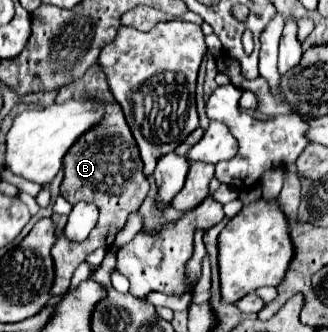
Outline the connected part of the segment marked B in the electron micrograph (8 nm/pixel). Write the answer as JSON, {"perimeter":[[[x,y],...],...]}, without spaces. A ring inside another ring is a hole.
{"perimeter":[[[93,65],[83,79],[61,87],[59,95],[57,95],[57,103],[65,103],[69,99],[77,99],[77,101],[97,101],[105,107],[105,115],[103,119],[87,129],[75,143],[73,147],[67,151],[65,159],[63,159],[63,183],[61,183],[61,195],[69,201],[69,203],[77,203],[77,201],[91,201],[99,207],[99,223],[95,225],[95,229],[89,233],[89,237],[85,241],[69,241],[65,235],[55,235],[57,241],[51,249],[53,255],[53,263],[55,263],[55,279],[53,279],[53,287],[51,287],[51,297],[59,297],[63,295],[69,285],[71,285],[71,277],[75,273],[75,269],[79,267],[79,263],[85,261],[85,255],[103,247],[109,249],[115,241],[115,235],[125,227],[127,219],[131,213],[137,213],[143,199],[149,193],[149,181],[143,175],[143,161],[139,157],[139,149],[137,143],[131,135],[131,129],[123,117],[123,111],[119,107],[119,103],[115,103],[115,97],[111,95],[111,91],[107,89],[107,81],[103,71],[99,71],[97,65]]]}

